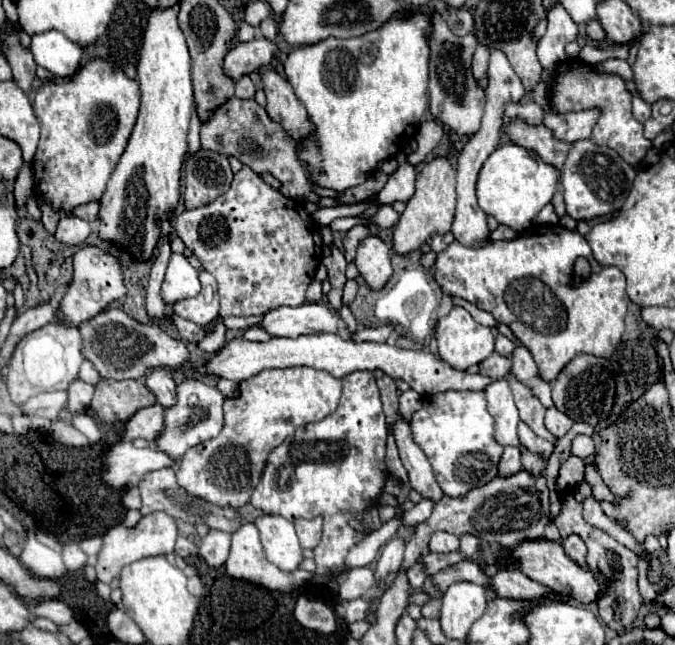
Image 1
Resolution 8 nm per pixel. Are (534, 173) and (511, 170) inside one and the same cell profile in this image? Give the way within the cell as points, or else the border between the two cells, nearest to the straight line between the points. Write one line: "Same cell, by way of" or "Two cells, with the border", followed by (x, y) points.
Same cell, by way of (521, 170)

